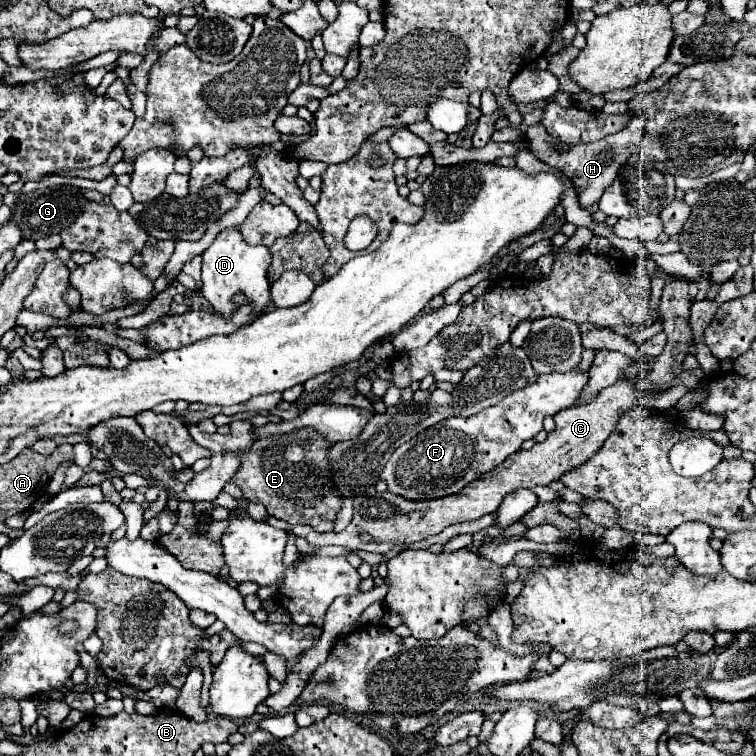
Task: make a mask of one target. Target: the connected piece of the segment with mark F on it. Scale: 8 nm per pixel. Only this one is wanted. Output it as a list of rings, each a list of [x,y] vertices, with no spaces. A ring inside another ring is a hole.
[[[578,370],[566,374],[542,374],[536,384],[516,390],[496,406],[468,418],[448,418],[396,448],[386,462],[380,480],[388,484],[392,494],[406,500],[432,500],[458,494],[466,484],[516,454],[522,442],[534,438],[542,430],[542,420],[546,416],[570,408],[582,392],[582,386],[586,386],[586,378],[588,374]]]

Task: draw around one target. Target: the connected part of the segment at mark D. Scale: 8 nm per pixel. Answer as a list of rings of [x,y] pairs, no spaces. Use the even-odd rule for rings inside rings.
[[[228,228],[216,236],[212,246],[202,254],[202,296],[212,304],[212,308],[224,316],[230,318],[240,304],[234,302],[236,294],[244,294],[244,304],[252,306],[256,316],[262,316],[272,306],[270,298],[270,284],[266,278],[266,246],[248,246],[236,228]]]

